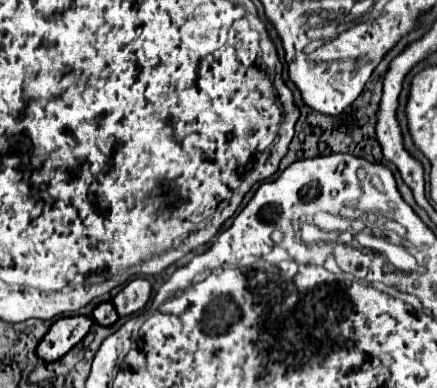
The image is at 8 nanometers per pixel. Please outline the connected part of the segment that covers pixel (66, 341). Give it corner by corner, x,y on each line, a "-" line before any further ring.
63,317
51,325
47,335
37,347
37,355
43,361
57,361
57,357
63,357
71,347
75,347
93,325
91,317

